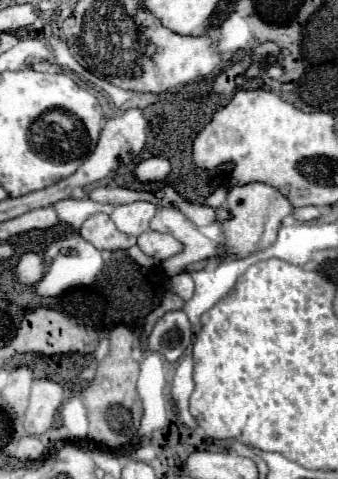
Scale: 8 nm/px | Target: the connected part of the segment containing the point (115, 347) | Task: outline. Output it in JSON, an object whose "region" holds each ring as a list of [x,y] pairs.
{"region":[[[118,325],[110,333],[110,353],[104,357],[102,363],[96,367],[94,381],[84,389],[82,401],[88,409],[88,439],[102,443],[106,447],[122,447],[134,437],[134,431],[140,427],[142,419],[142,401],[136,393],[136,381],[138,381],[138,363],[132,359],[132,343],[134,333]]]}

